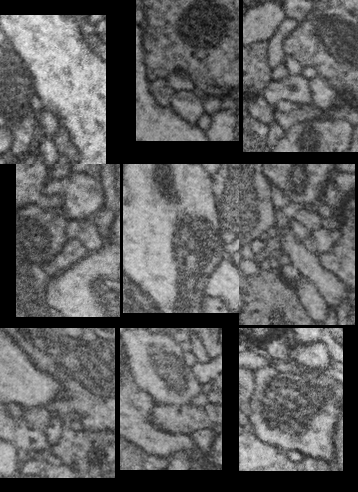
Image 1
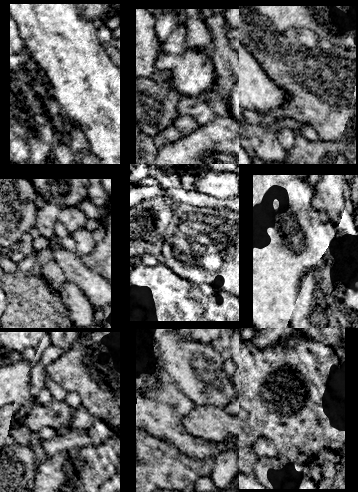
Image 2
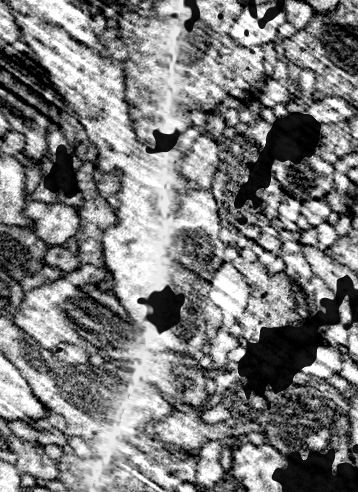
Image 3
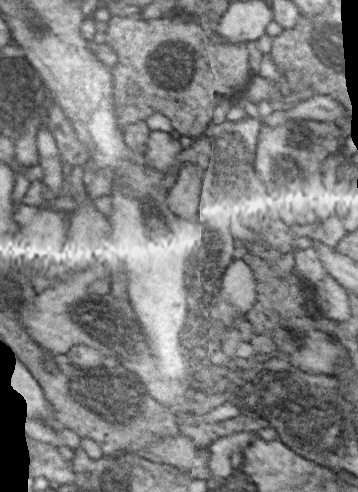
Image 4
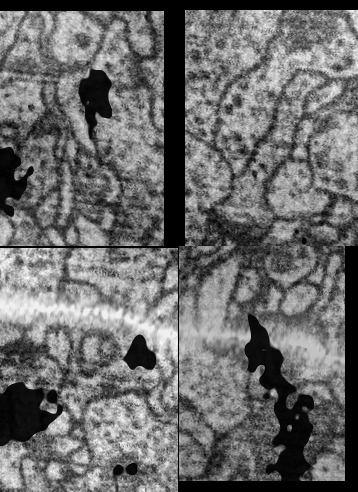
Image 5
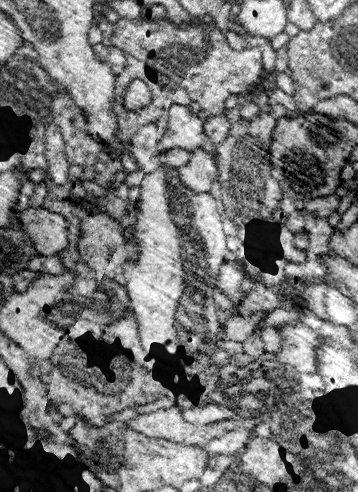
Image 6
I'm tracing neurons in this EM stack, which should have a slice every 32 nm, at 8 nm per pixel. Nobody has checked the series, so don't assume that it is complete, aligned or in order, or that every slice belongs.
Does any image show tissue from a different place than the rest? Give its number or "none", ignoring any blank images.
5

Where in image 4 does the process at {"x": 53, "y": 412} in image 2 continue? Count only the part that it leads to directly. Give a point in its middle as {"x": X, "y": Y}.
{"x": 260, "y": 88}

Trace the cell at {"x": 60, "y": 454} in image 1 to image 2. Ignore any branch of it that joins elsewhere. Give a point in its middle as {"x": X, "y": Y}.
{"x": 149, "y": 463}

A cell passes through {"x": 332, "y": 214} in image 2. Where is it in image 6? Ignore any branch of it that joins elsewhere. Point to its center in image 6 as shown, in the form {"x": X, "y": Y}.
{"x": 198, "y": 175}

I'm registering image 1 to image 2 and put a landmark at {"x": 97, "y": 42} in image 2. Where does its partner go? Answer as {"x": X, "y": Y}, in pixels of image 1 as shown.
{"x": 80, "y": 35}

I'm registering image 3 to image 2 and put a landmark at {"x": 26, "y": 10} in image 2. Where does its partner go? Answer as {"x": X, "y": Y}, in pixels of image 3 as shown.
{"x": 21, "y": 0}

